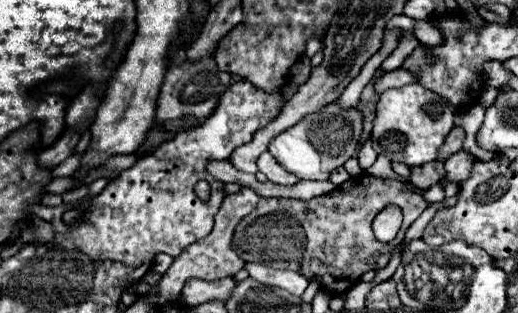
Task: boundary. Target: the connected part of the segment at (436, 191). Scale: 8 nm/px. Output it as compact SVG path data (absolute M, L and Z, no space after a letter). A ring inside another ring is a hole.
M442 183L432 185L430 189L424 191L422 197L424 197L428 203L432 203L432 201L442 201L442 199L444 199L444 185L442 185Z

